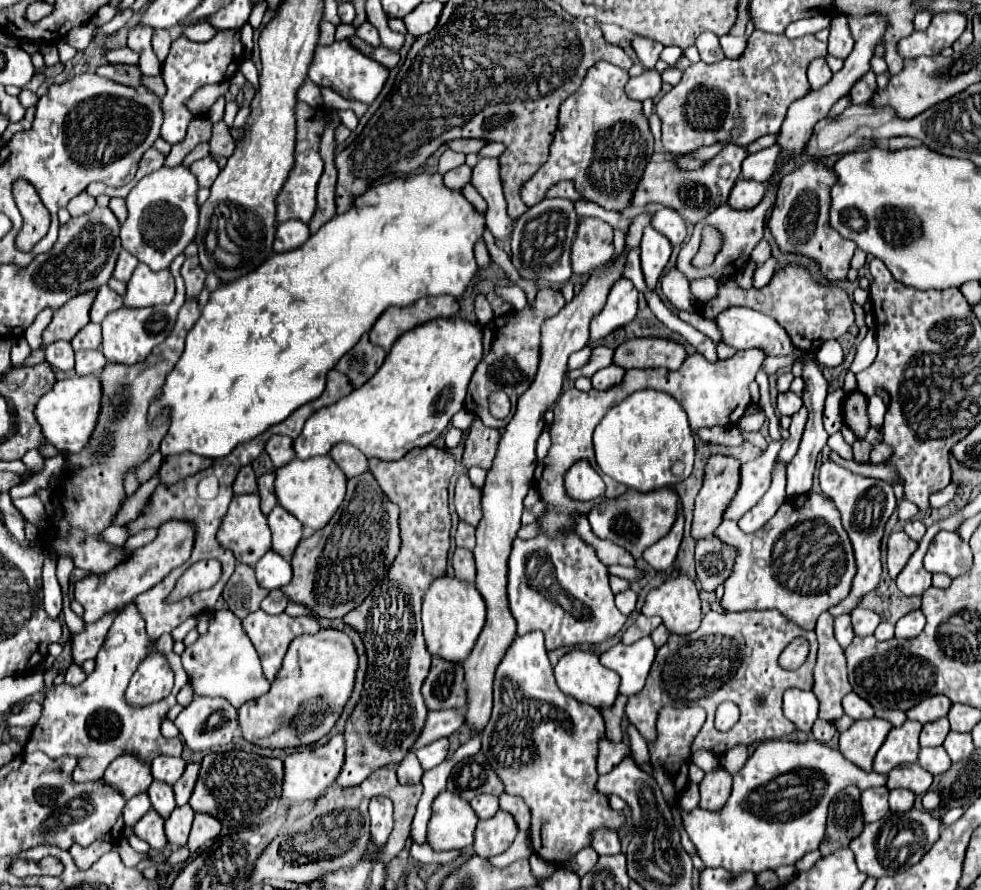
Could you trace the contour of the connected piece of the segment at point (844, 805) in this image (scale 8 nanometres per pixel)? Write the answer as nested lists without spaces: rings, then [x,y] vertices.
[[[847,786],[831,800],[825,838],[819,846],[823,856],[839,848],[847,848],[849,842],[861,834],[863,816],[861,816],[859,794],[861,790],[857,786]]]

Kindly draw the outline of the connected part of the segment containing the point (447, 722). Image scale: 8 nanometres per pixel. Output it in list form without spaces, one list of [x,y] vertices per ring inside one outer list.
[[[465,708],[461,710],[439,710],[439,712],[429,712],[425,728],[415,742],[415,748],[427,746],[443,736],[451,736],[461,724],[465,722]]]

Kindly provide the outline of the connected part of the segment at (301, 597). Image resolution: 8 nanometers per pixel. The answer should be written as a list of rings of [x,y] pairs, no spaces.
[[[369,470],[361,476],[349,478],[347,496],[339,506],[337,514],[331,518],[331,522],[323,530],[315,532],[311,538],[305,538],[299,542],[291,558],[293,580],[281,588],[283,594],[291,602],[305,606],[309,612],[313,612],[315,618],[329,618],[329,620],[343,618],[347,612],[357,608],[369,596],[369,592],[379,584],[379,580],[383,580],[391,562],[395,560],[401,544],[397,518],[399,518],[399,508],[381,492],[379,484],[375,482]]]

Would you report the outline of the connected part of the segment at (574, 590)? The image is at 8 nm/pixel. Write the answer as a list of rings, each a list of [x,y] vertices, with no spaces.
[[[559,530],[559,534],[555,536],[539,534],[531,540],[515,538],[511,544],[507,578],[509,608],[517,620],[517,634],[541,630],[545,634],[547,650],[555,650],[559,646],[599,644],[615,636],[627,620],[627,616],[623,616],[613,602],[613,592],[609,588],[609,568],[597,558],[595,550],[587,546],[575,532],[567,534],[567,530]]]

